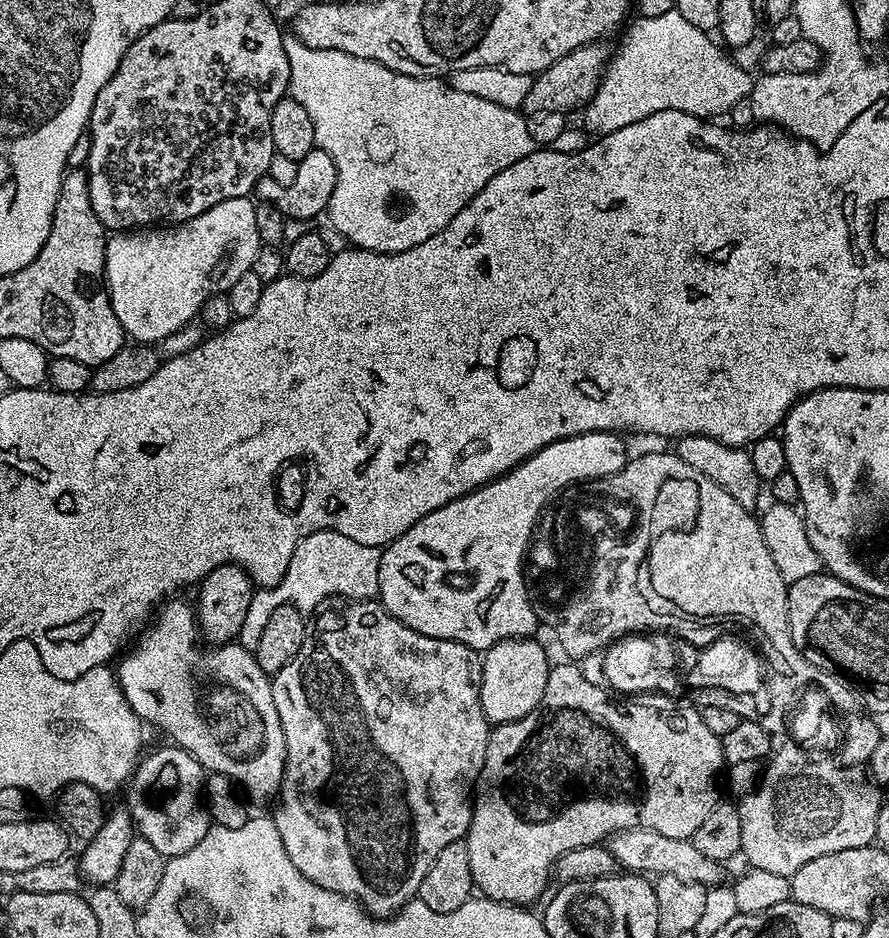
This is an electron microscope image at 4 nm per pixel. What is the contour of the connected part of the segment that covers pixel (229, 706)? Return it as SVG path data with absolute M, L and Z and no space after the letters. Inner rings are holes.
M180 598L169 599L155 613L143 633L144 638L136 646L137 652L130 653L121 662L120 672L118 668L118 683L126 702L140 721L148 723L149 720L154 727L162 728L172 739L169 741L175 747L185 748L201 768L209 773L229 776L249 797L252 795L256 800L275 797L280 791L280 783L284 781L286 738L274 706L269 673L258 666L255 655L249 649L239 642L233 642L221 644L212 650L208 661L200 668L200 681L192 684L192 643L198 640L196 614L191 603L176 599Z

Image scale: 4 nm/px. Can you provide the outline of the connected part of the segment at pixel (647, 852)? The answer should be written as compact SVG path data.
M627 828L608 837L606 846L610 854L614 854L617 865L632 874L647 874L652 878L674 874L674 878L682 878L682 882L703 884L707 889L723 885L726 880L725 865L714 858L705 858L692 845L691 839L666 838L666 834L658 834L658 830L649 828Z

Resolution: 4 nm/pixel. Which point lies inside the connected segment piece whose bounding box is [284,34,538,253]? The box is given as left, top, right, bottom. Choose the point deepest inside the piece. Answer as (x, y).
(409, 151)

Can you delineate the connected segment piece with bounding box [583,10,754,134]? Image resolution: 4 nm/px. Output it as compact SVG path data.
M674 10L657 16L645 16L637 19L637 24L624 36L617 52L611 53L605 63L600 82L596 85L596 93L588 101L584 112L584 124L592 134L613 132L622 126L630 126L630 122L638 122L658 110L682 110L691 116L716 118L719 112L728 112L740 99L742 101L752 91L753 77L748 77L744 68L739 68L726 53L725 49L712 41L707 32L698 30L691 22L686 22L682 14Z

